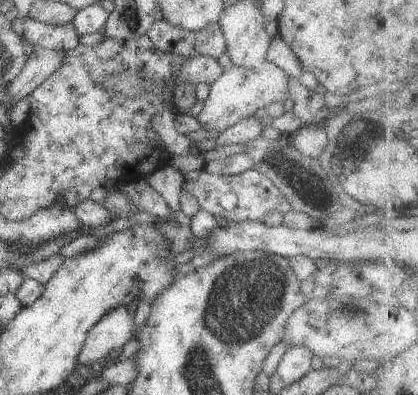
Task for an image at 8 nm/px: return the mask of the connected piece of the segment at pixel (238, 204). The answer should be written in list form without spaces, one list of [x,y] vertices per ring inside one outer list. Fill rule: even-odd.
[[[200,169],[194,181],[182,181],[182,192],[188,190],[198,202],[200,209],[214,217],[224,217],[229,222],[266,219],[266,212],[291,211],[290,202],[276,189],[274,183],[253,169],[238,175],[219,176]]]

